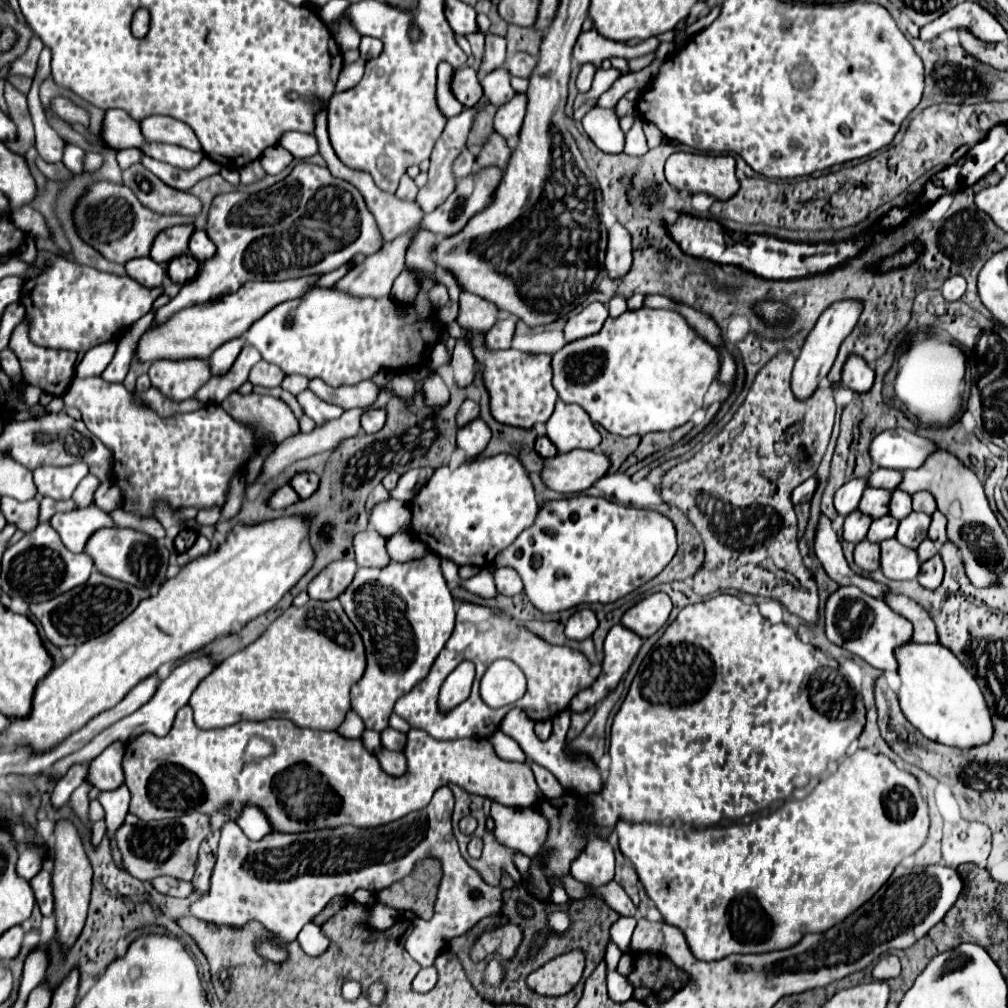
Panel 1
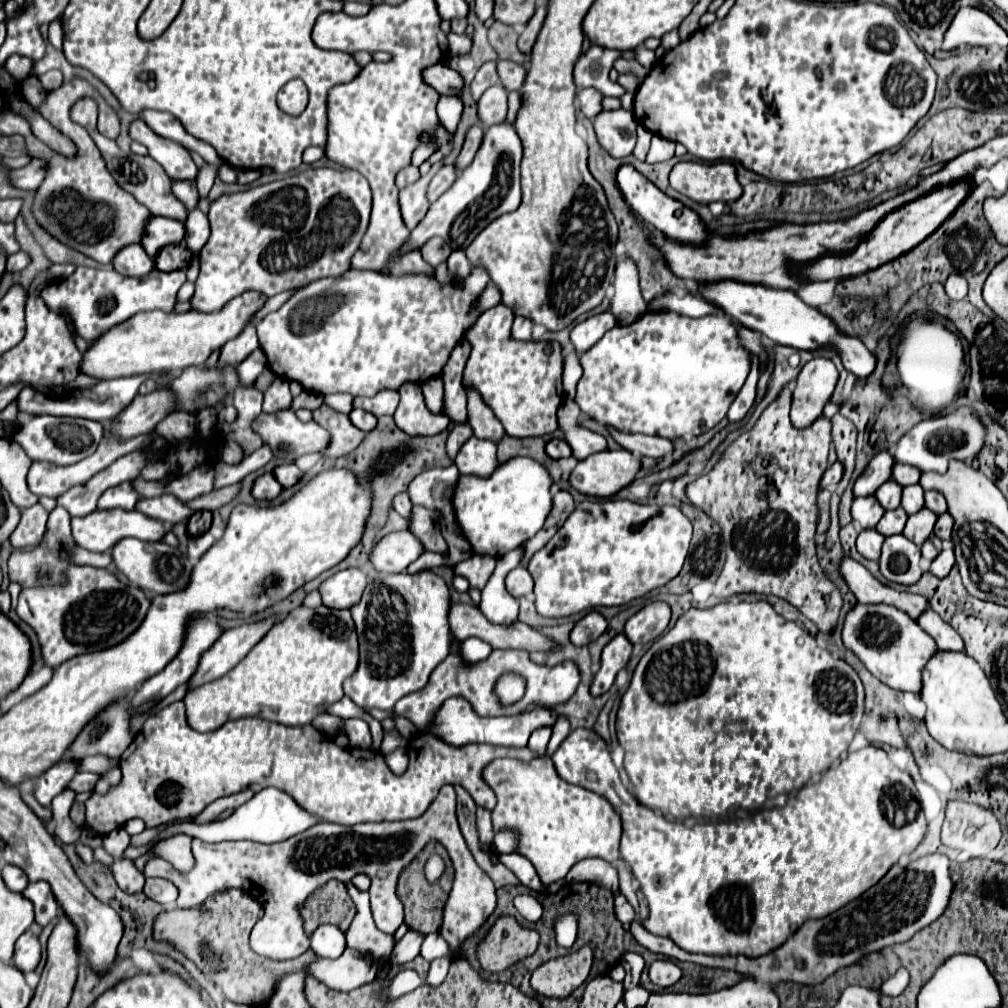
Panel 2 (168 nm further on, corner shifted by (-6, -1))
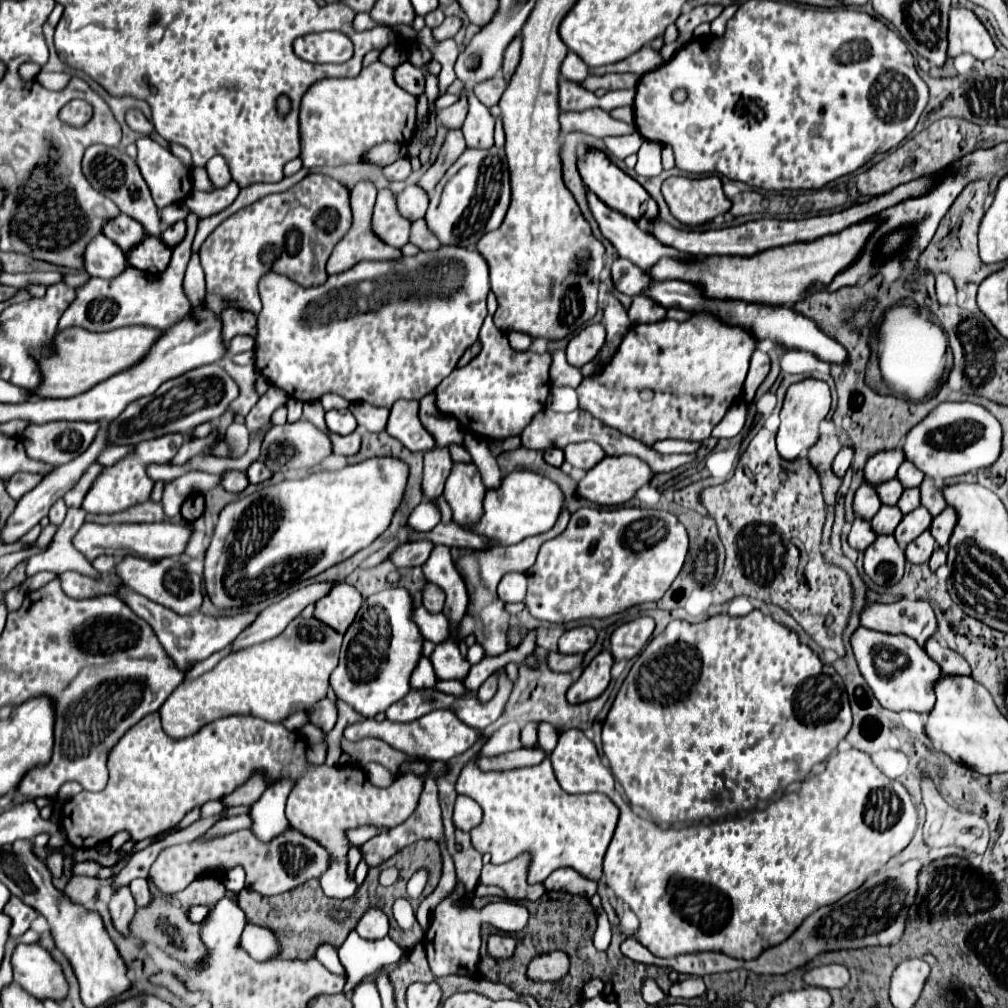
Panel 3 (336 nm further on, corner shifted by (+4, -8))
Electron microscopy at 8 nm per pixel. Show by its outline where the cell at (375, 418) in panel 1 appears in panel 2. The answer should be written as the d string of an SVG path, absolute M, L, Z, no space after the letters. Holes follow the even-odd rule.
M352 410L350 412L350 420L354 426L358 426L362 432L370 432L374 428L374 424L378 424L376 416L366 412L366 410Z

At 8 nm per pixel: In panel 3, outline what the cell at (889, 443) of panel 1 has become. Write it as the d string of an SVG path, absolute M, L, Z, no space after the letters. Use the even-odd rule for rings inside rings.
M940 403L916 427L912 427L902 443L906 459L912 461L924 475L934 479L948 479L966 475L970 471L990 467L1002 451L1002 425L982 405L976 403Z

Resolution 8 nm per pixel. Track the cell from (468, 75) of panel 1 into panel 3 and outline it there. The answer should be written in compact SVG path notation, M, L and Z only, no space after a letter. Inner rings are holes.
M408 61L394 69L394 79L396 79L396 85L400 85L404 91L408 91L416 97L420 93L424 93L424 73L422 73L422 69L410 65Z

